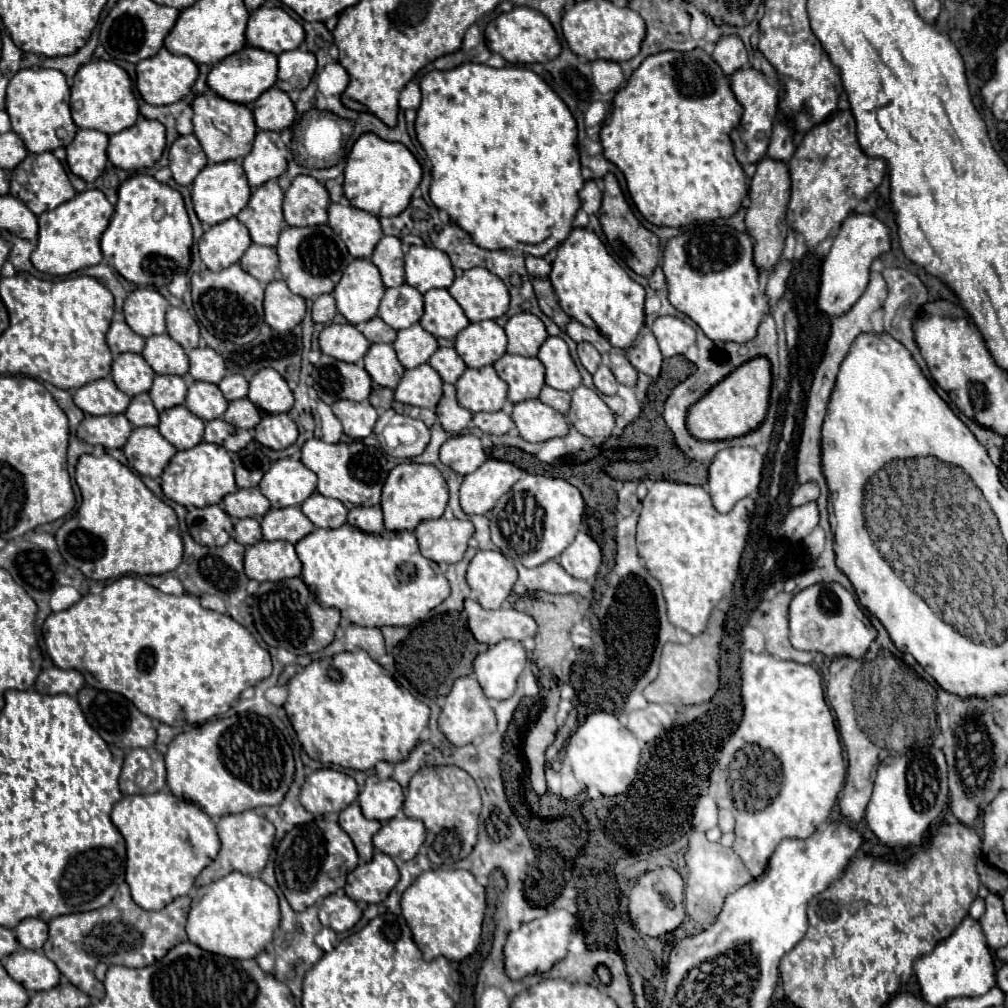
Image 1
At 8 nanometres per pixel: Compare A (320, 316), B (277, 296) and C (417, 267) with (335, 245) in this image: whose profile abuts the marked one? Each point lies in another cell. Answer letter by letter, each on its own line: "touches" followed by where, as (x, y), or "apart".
A: touches (320, 294)
B: touches (290, 289)
C: apart

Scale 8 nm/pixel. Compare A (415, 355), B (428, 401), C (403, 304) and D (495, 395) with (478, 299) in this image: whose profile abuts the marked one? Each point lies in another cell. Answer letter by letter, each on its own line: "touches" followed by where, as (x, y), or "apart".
A: apart
B: apart
C: apart
D: apart

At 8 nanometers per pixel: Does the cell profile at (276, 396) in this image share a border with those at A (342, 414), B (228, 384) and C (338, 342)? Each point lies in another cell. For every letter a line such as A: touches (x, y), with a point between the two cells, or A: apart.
A: apart
B: touches (247, 388)
C: apart

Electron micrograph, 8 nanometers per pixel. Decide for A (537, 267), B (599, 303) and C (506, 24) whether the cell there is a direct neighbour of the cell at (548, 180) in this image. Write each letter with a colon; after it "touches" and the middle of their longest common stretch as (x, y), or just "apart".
A: touches (533, 255)
B: touches (565, 238)
C: touches (518, 64)

